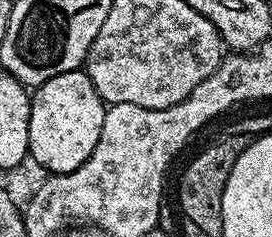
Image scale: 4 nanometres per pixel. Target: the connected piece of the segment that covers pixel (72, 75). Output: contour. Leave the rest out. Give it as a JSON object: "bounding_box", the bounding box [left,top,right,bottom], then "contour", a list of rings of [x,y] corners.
{"bounding_box":[28,69,107,174],"contour":[[[85,69],[60,72],[60,76],[52,76],[52,80],[33,91],[30,100],[28,136],[32,162],[34,158],[35,164],[43,166],[50,174],[67,174],[80,168],[80,164],[92,156],[96,140],[100,140],[106,108],[107,103],[96,92]]]}

